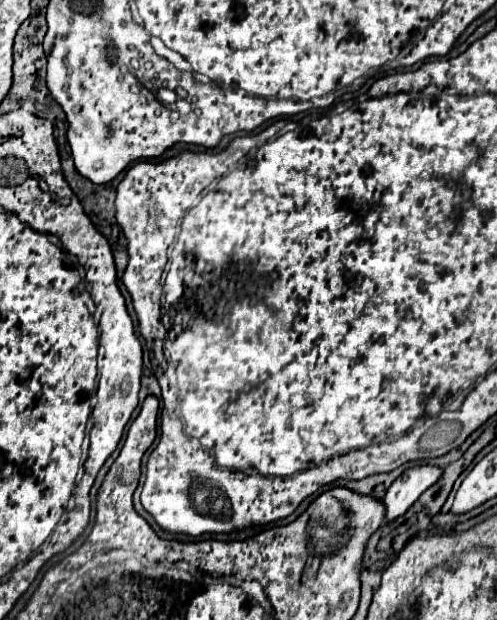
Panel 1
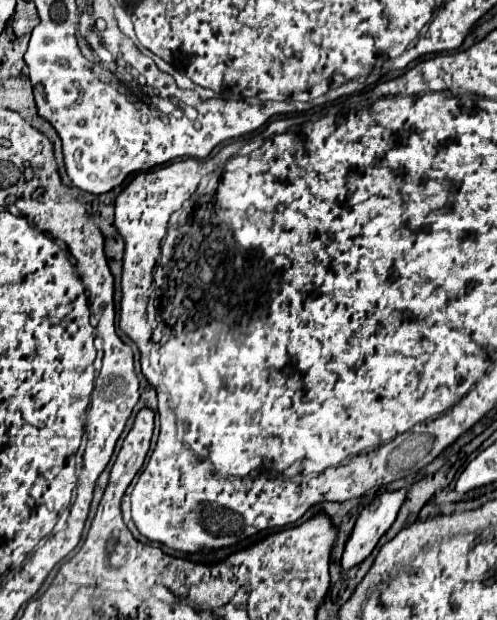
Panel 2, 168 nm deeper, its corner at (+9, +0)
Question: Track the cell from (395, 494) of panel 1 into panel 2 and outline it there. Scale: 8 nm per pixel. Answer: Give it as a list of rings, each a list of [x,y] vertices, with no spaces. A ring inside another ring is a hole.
[[[406,490],[386,492],[360,512],[354,530],[344,546],[344,554],[340,560],[342,572],[348,572],[350,568],[358,566],[362,560],[366,560],[372,554],[378,540],[388,532],[388,528],[396,520],[396,514],[404,498],[406,498]]]

